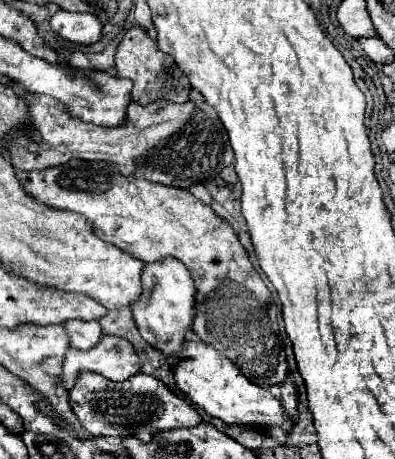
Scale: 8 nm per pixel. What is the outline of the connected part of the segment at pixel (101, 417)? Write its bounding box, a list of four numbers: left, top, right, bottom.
[71,371,201,441]

